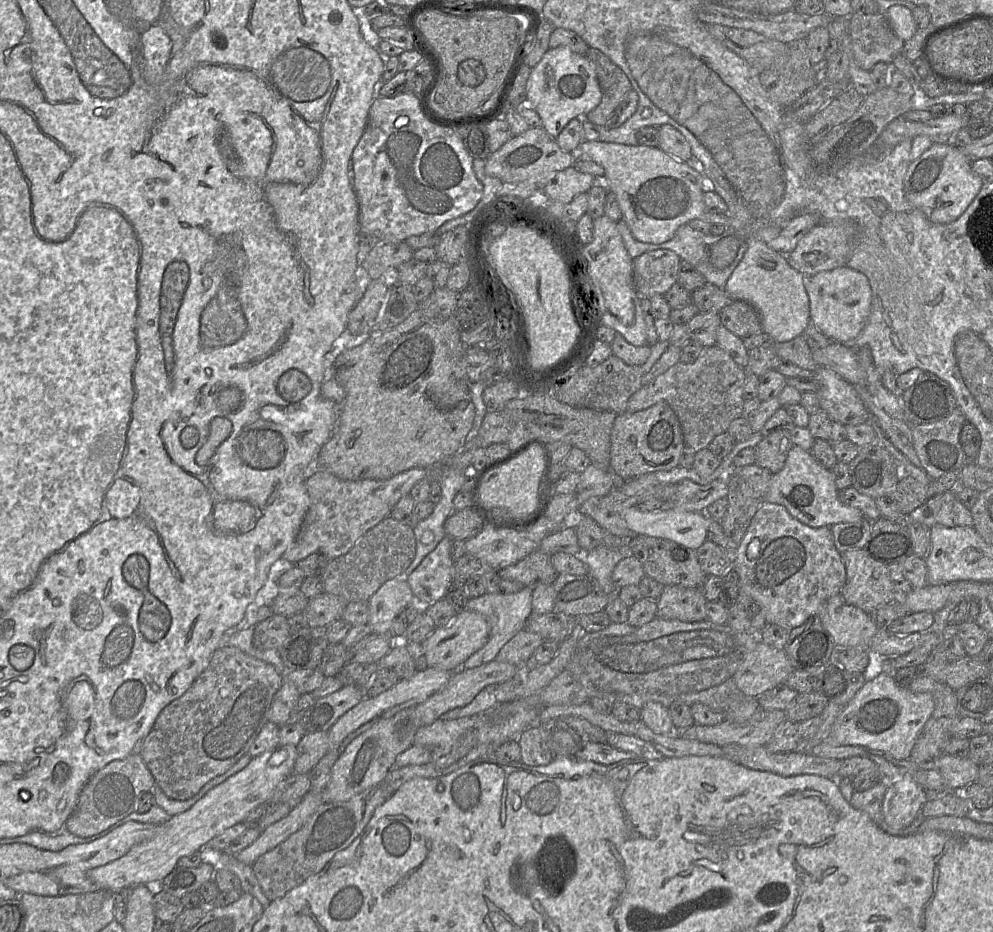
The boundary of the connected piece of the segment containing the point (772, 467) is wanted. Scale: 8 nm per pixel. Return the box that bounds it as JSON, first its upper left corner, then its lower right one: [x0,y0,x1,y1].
[754,430,794,474]

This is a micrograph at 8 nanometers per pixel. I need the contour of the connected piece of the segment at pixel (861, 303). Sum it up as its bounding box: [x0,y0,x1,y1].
[804,266,871,343]

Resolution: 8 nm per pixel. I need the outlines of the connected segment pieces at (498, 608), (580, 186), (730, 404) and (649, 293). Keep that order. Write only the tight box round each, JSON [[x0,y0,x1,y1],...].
[[463,586,532,668],[543,166,594,204],[626,345,747,452],[633,250,679,298]]

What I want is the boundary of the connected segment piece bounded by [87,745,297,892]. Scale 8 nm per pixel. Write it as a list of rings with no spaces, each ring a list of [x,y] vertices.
[[[294,745],[278,746],[252,758],[244,769],[211,789],[189,810],[159,824],[152,839],[135,845],[126,855],[111,863],[89,870],[87,877],[100,891],[110,892],[160,883],[177,867],[180,858],[200,851],[226,829],[244,822],[257,806],[269,804],[278,785],[293,773],[296,758],[297,746]]]

